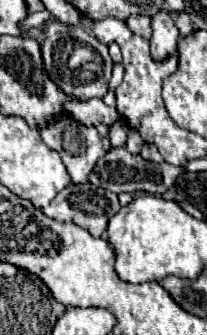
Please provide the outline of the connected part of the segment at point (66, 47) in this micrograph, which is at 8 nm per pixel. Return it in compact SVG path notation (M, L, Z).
M48 21L44 27L44 43L42 59L48 77L70 97L78 101L88 101L92 97L104 97L108 93L108 81L112 75L112 59L108 55L108 47L102 45L96 37L86 33L78 25L64 25L60 21Z

